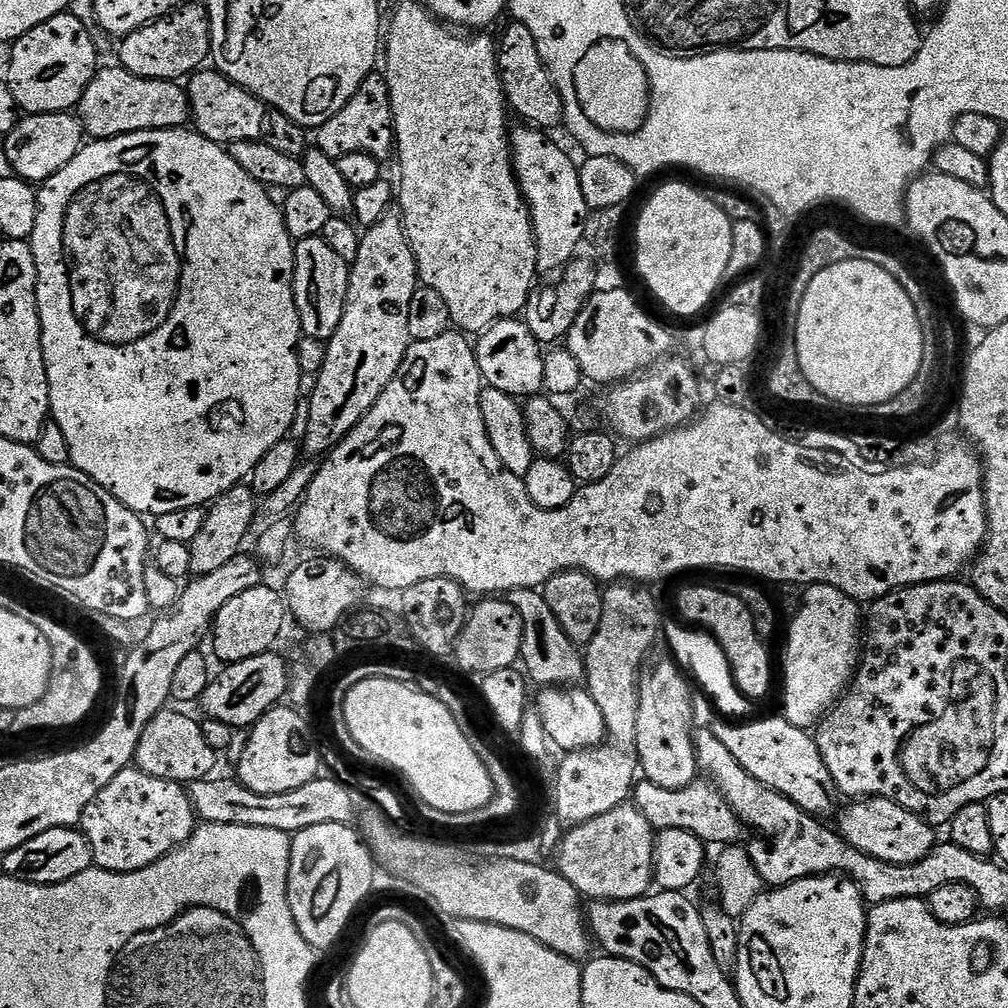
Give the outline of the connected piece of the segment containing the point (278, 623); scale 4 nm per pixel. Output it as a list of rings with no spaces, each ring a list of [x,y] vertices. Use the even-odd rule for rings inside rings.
[[[266,586],[248,589],[226,602],[222,610],[218,610],[216,619],[212,621],[210,641],[212,640],[211,655],[216,655],[221,660],[221,665],[246,662],[246,658],[260,656],[277,647],[276,639],[284,628],[284,616],[286,620],[286,600],[277,589],[276,592]]]

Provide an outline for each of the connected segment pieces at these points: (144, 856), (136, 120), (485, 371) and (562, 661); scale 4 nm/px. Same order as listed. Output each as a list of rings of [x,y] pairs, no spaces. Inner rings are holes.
[[[135,766],[124,768],[92,799],[78,825],[79,831],[90,842],[93,865],[111,872],[133,872],[158,862],[166,853],[186,843],[197,827],[198,817],[192,809],[185,785],[151,777]]]
[[[119,66],[101,67],[80,98],[78,119],[92,140],[143,134],[152,128],[182,128],[190,120],[188,94],[174,80],[138,78]]]
[[[509,318],[491,324],[487,330],[479,333],[474,347],[480,375],[487,387],[502,390],[502,394],[510,394],[517,398],[539,396],[544,392],[542,344],[536,340],[523,319]]]
[[[515,588],[506,599],[522,616],[522,642],[520,660],[527,679],[539,686],[576,686],[584,680],[584,658],[581,649],[566,638],[554,610],[546,606],[543,591],[534,588]]]

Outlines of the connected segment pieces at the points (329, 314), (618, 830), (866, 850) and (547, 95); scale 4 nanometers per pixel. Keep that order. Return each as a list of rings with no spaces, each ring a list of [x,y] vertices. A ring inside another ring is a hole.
[[[323,235],[295,241],[296,261],[292,275],[292,296],[300,319],[300,331],[312,340],[327,342],[342,321],[346,306],[349,265],[331,246],[326,246]]]
[[[635,803],[620,804],[606,814],[563,833],[563,840],[558,845],[558,871],[580,891],[581,897],[589,901],[633,900],[653,887],[653,843],[654,829],[644,821]]]
[[[874,796],[849,804],[852,805],[844,813],[839,813],[838,831],[846,842],[850,842],[850,846],[862,850],[862,854],[870,854],[882,862],[909,864],[924,858],[938,843],[938,837],[932,833],[935,832],[933,825],[894,802]]]
[[[509,23],[504,37],[499,37],[496,65],[500,68],[500,81],[504,87],[504,98],[509,109],[512,108],[521,116],[521,121],[541,130],[560,128],[564,119],[564,107],[560,95],[554,85],[542,58],[538,54],[538,46],[534,43],[534,34],[526,30],[524,24]]]

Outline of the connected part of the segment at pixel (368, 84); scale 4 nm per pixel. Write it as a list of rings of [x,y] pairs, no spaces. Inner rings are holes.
[[[377,70],[365,78],[362,86],[354,90],[354,98],[334,114],[321,128],[315,129],[314,144],[322,150],[322,154],[330,157],[342,154],[370,154],[381,162],[393,155],[396,146],[396,129],[392,127],[392,103],[390,102],[390,86],[386,82],[383,71]]]

